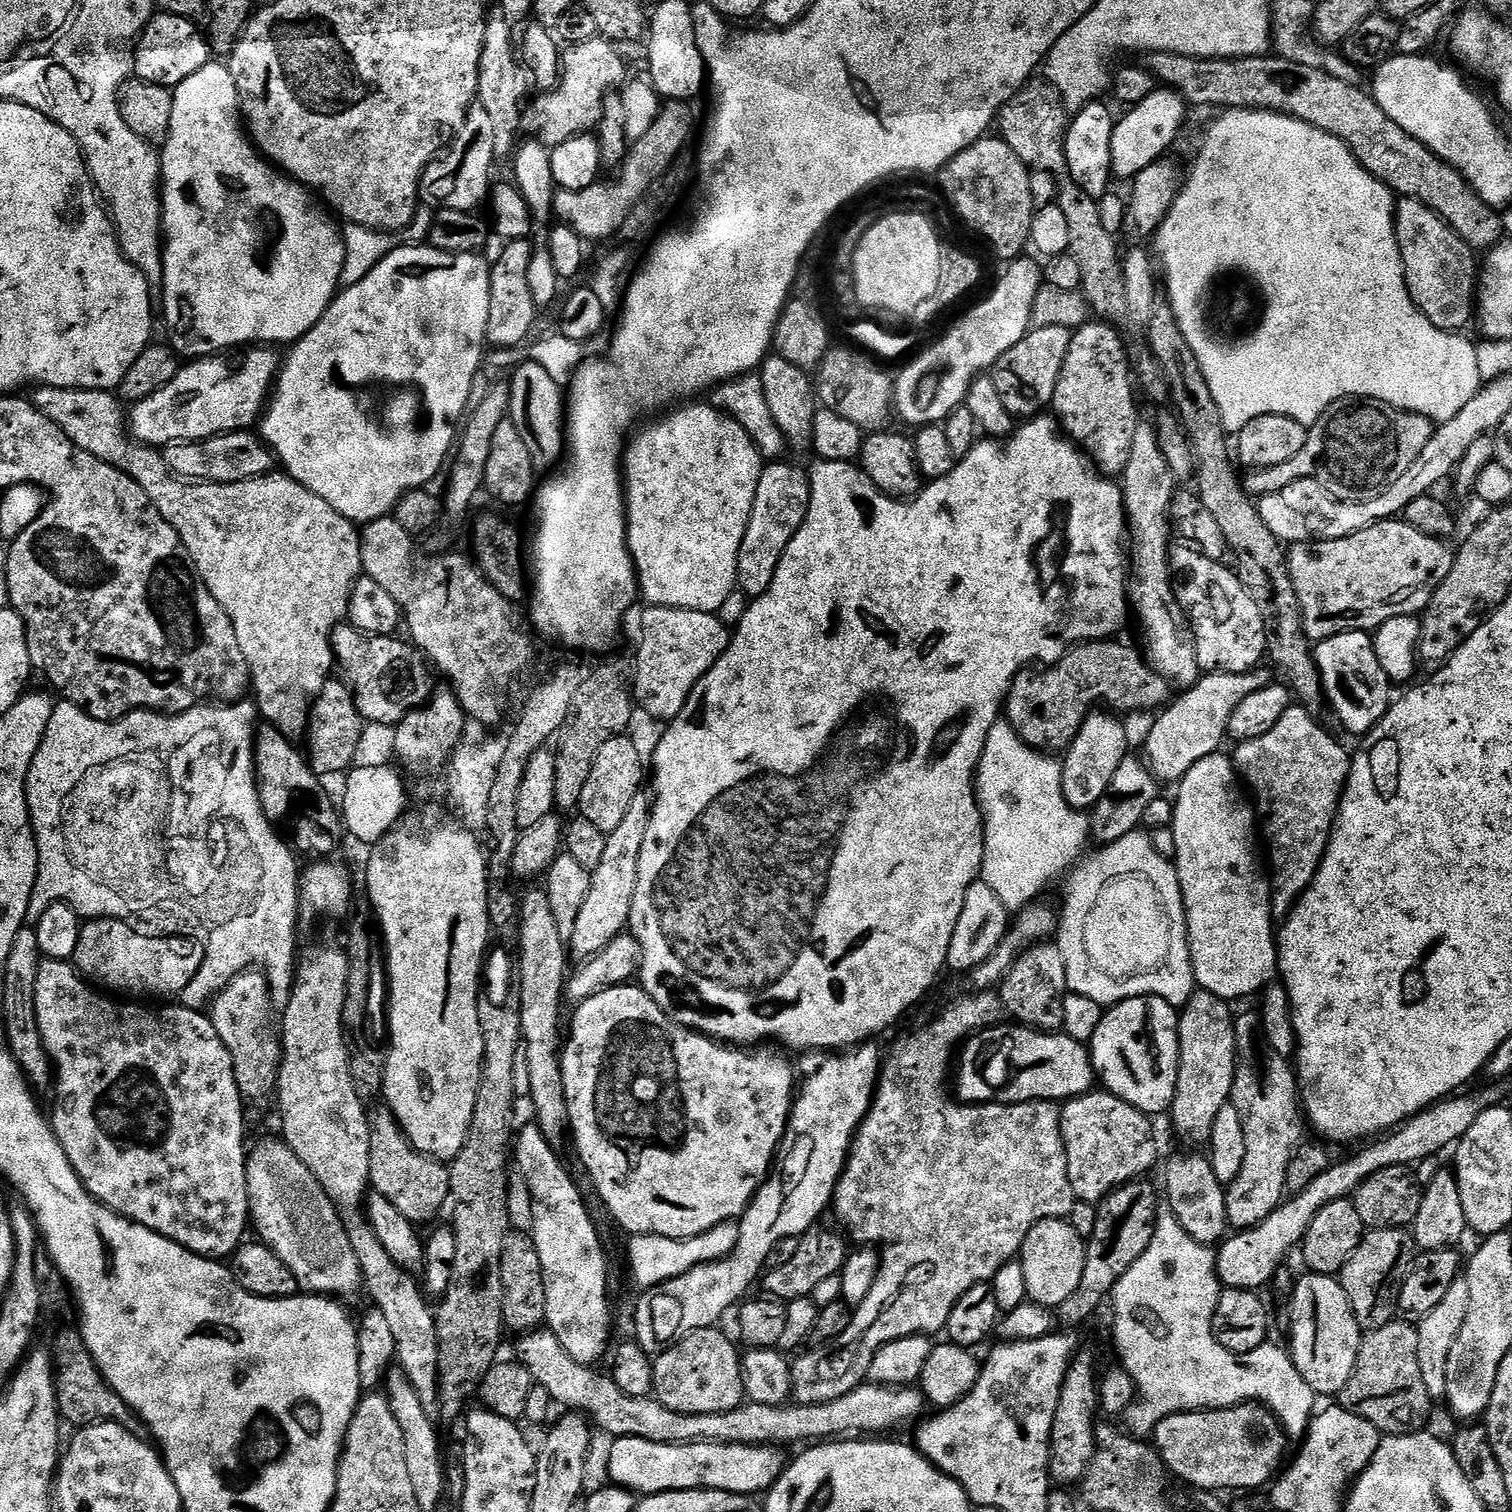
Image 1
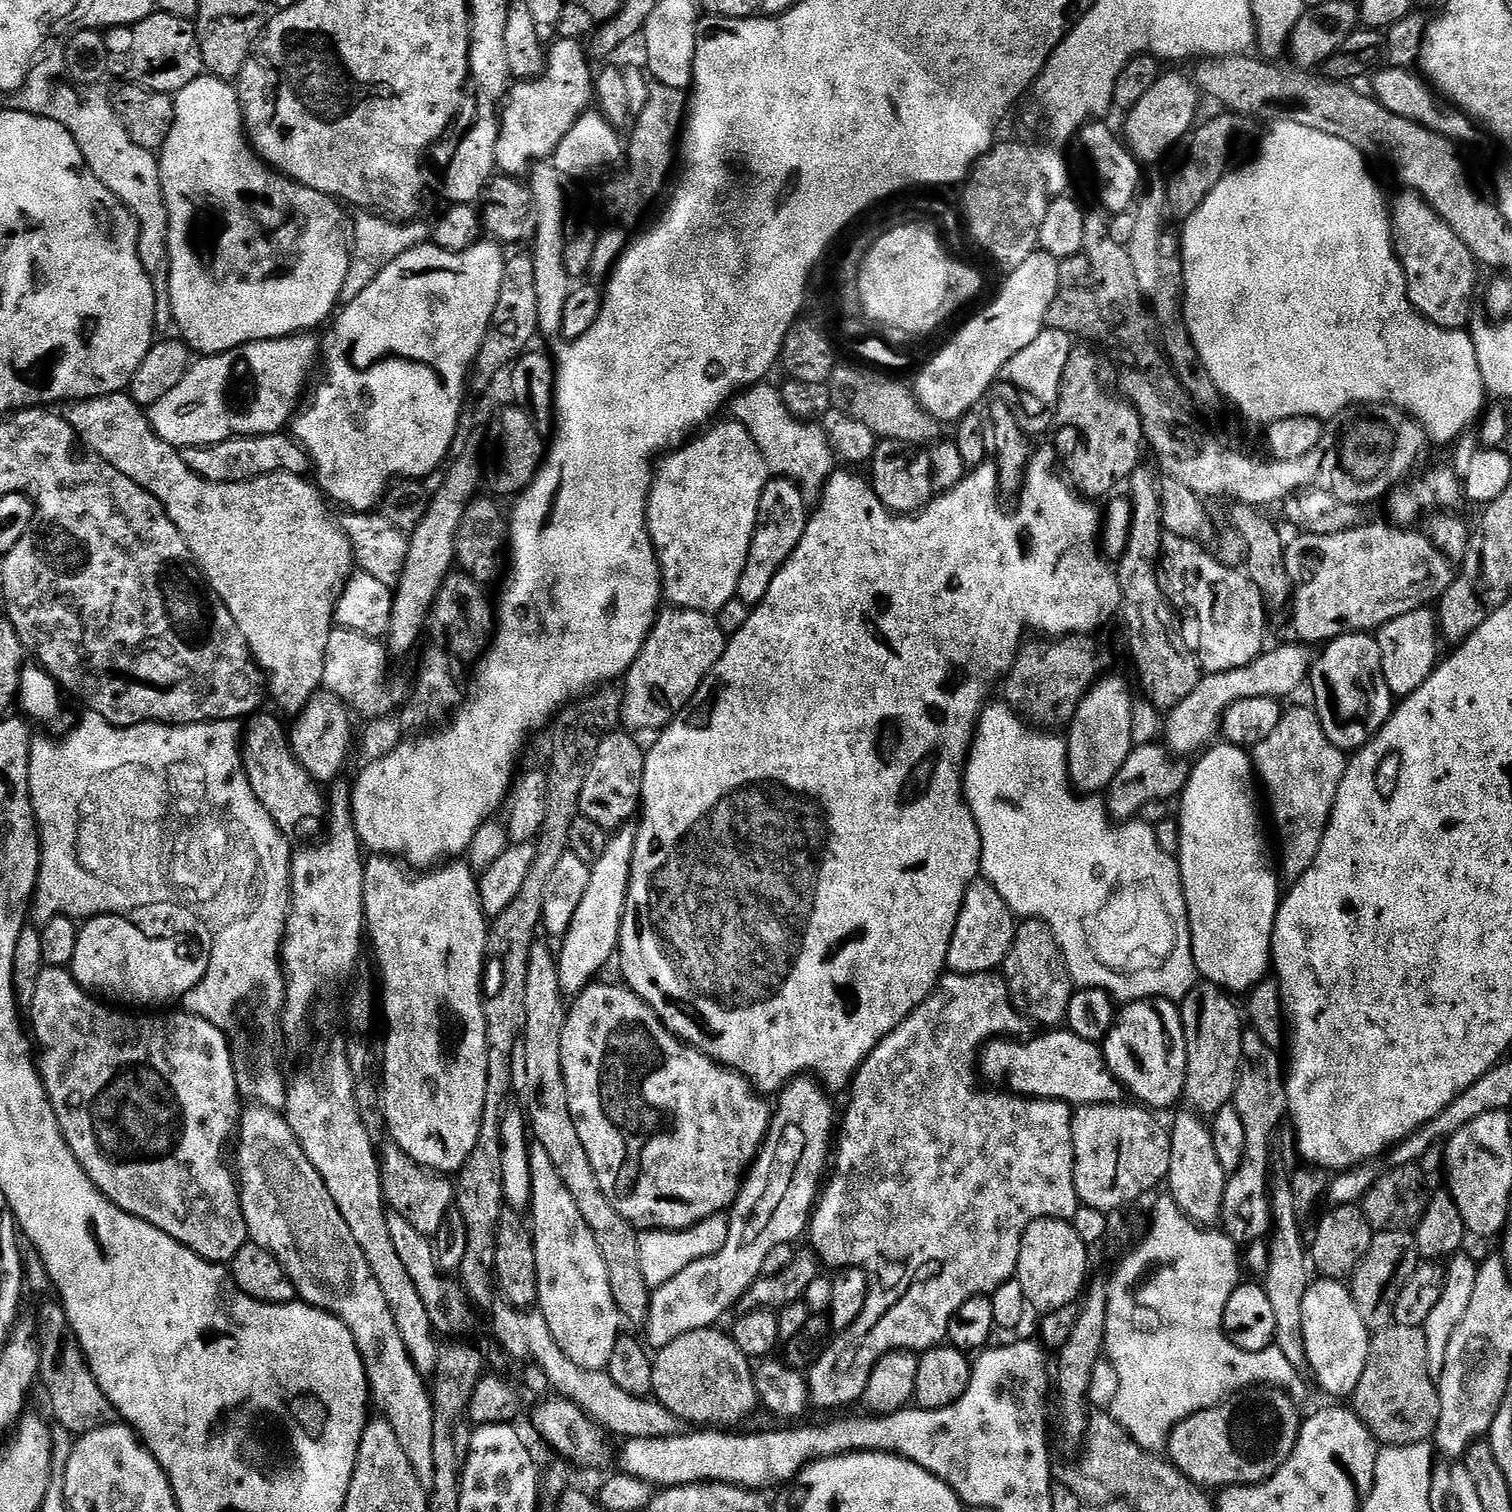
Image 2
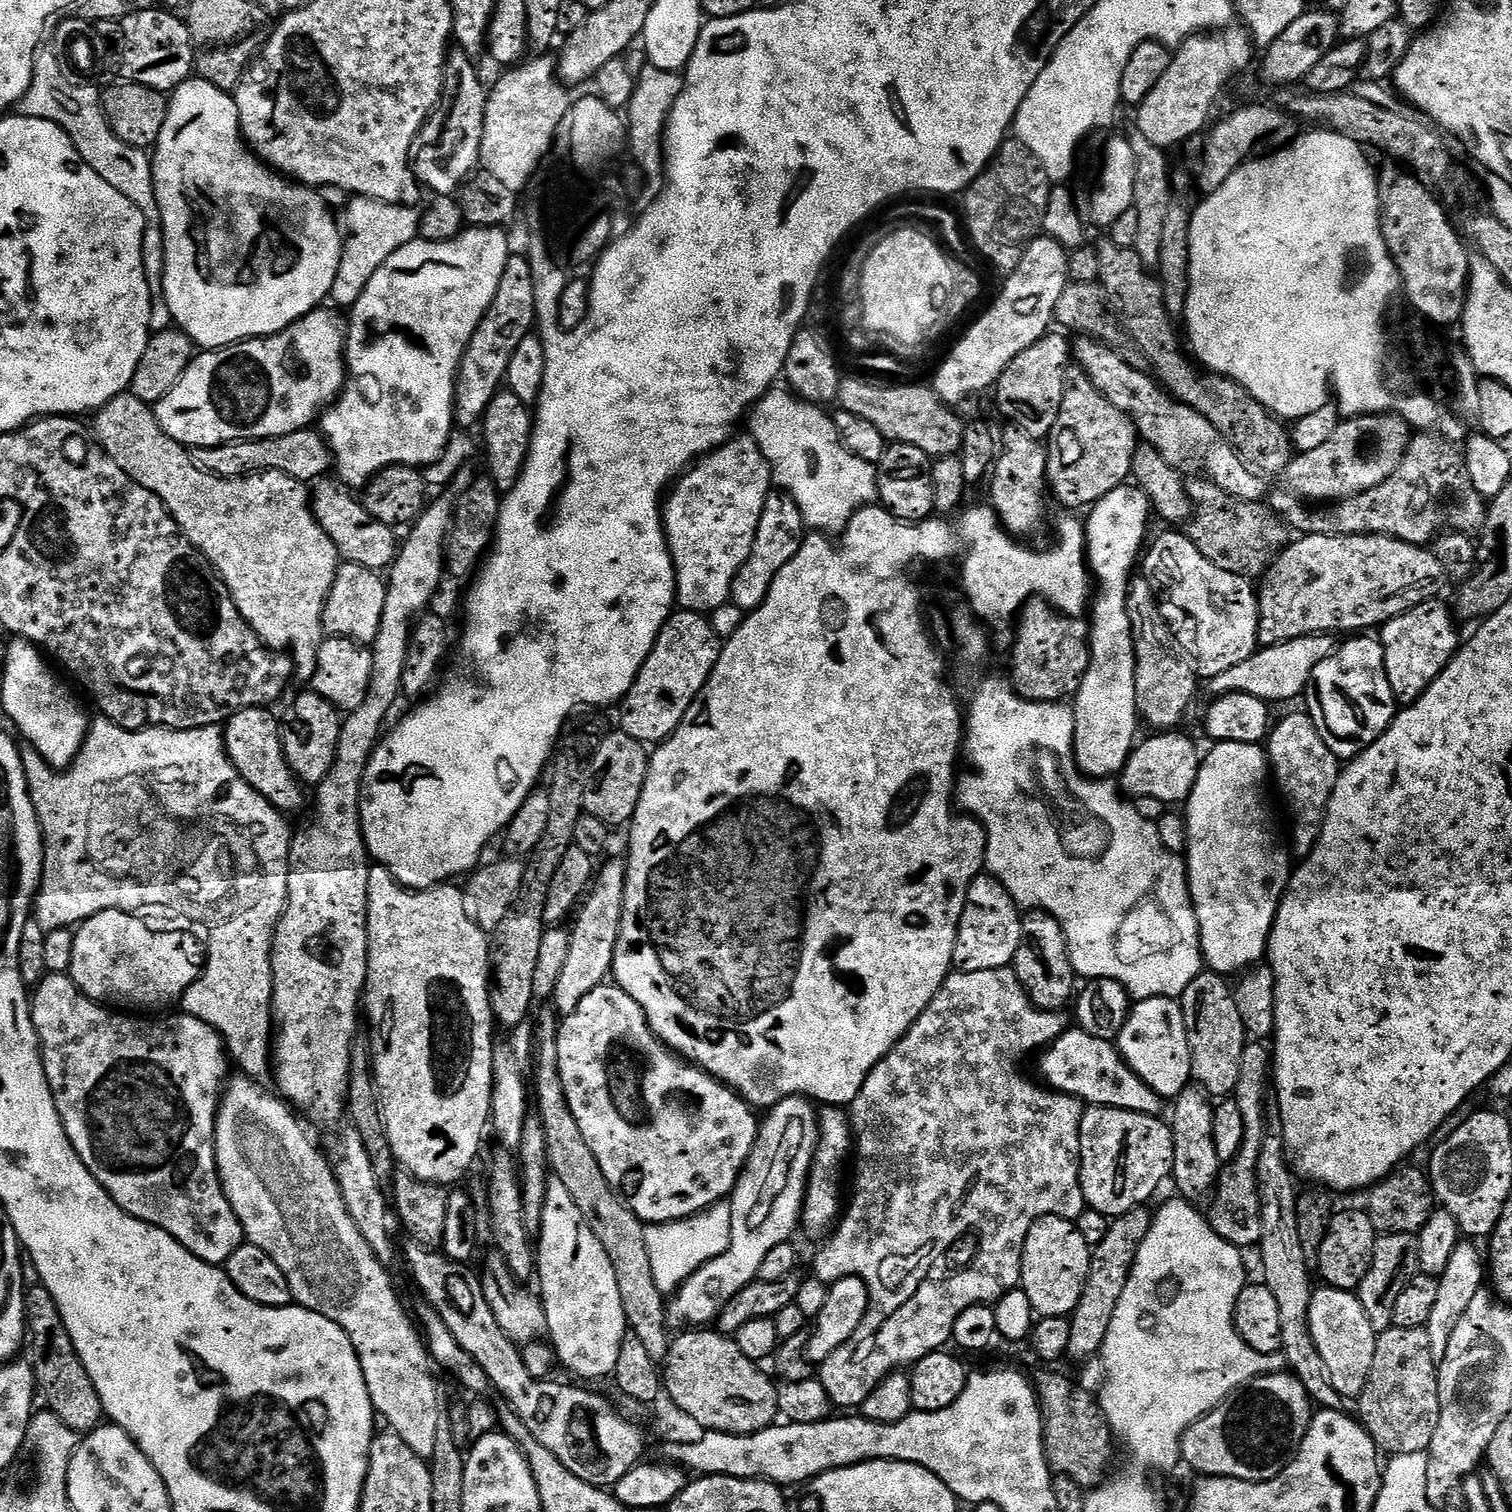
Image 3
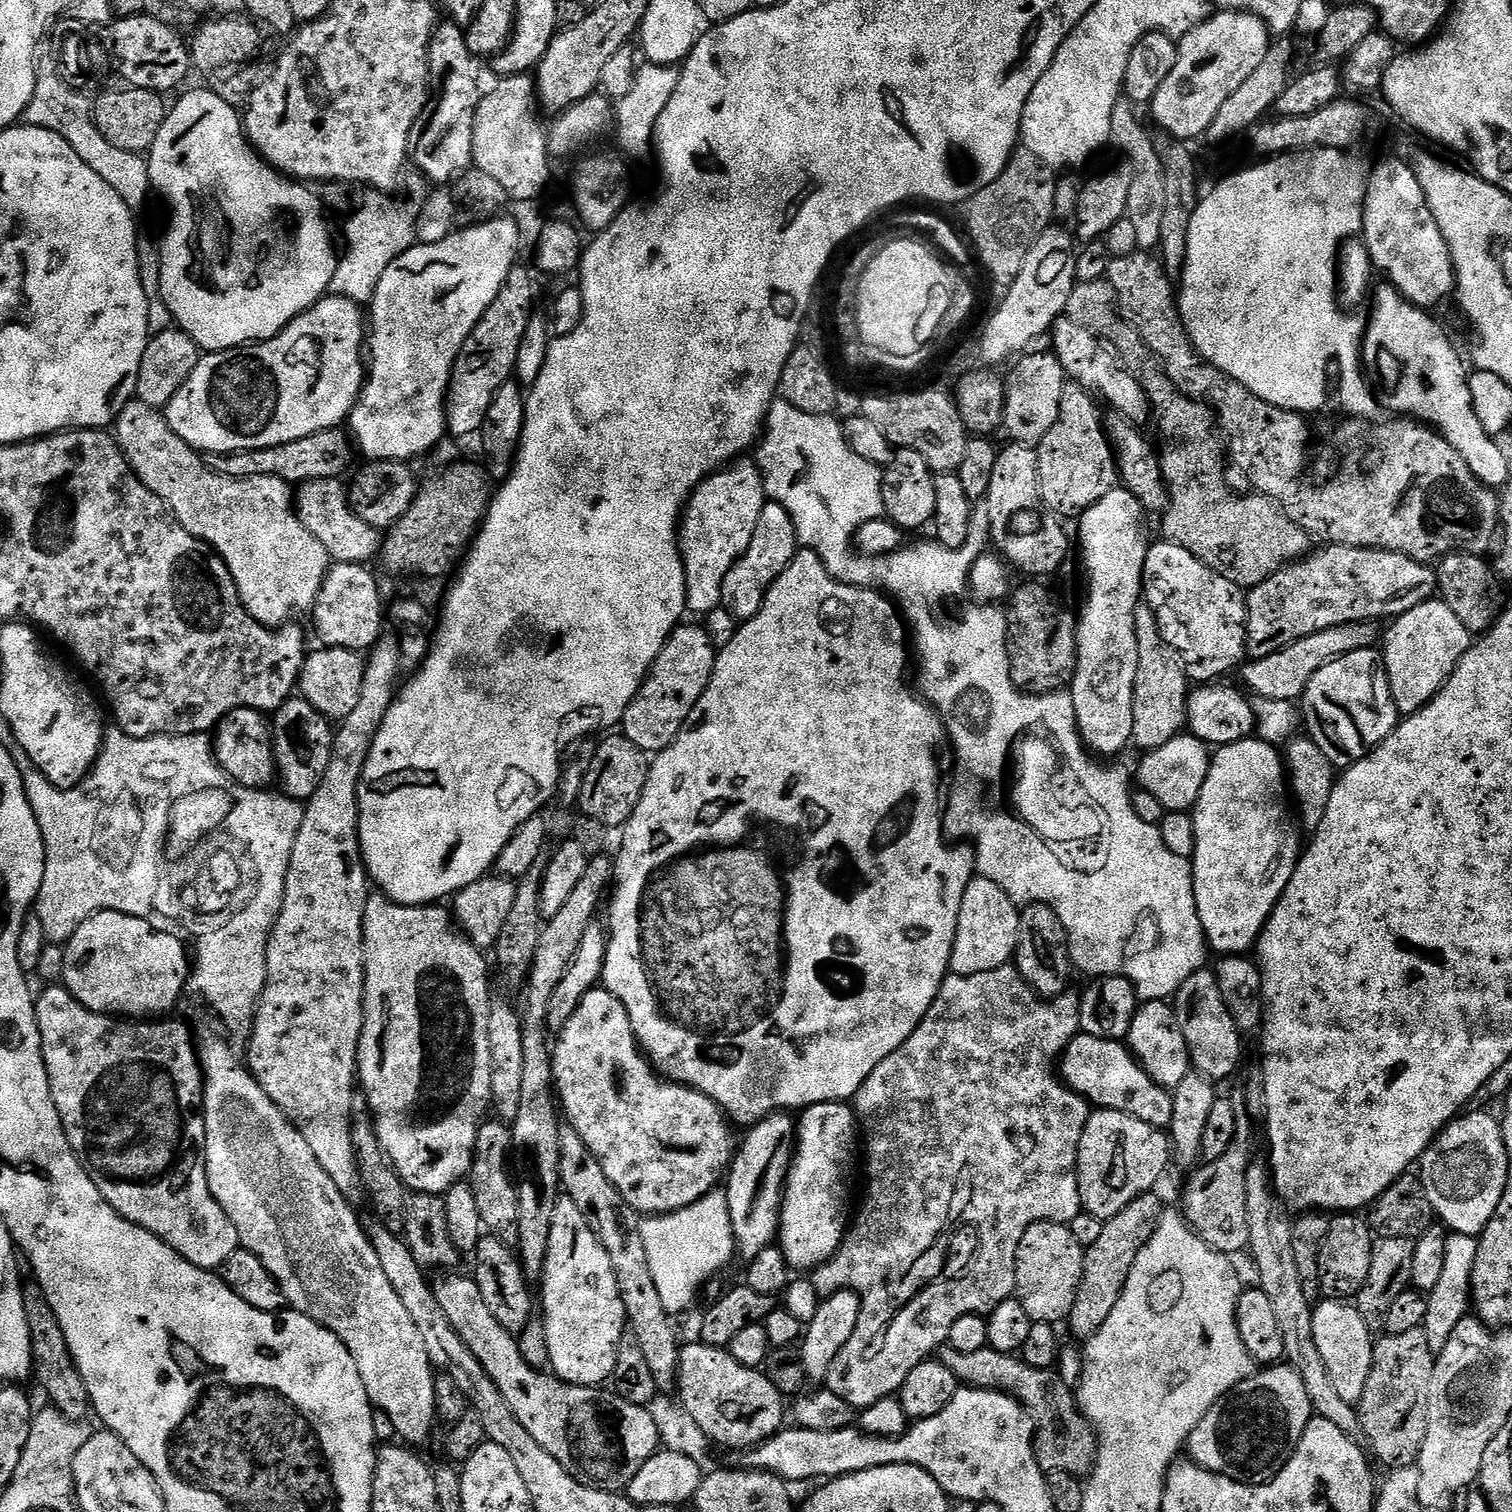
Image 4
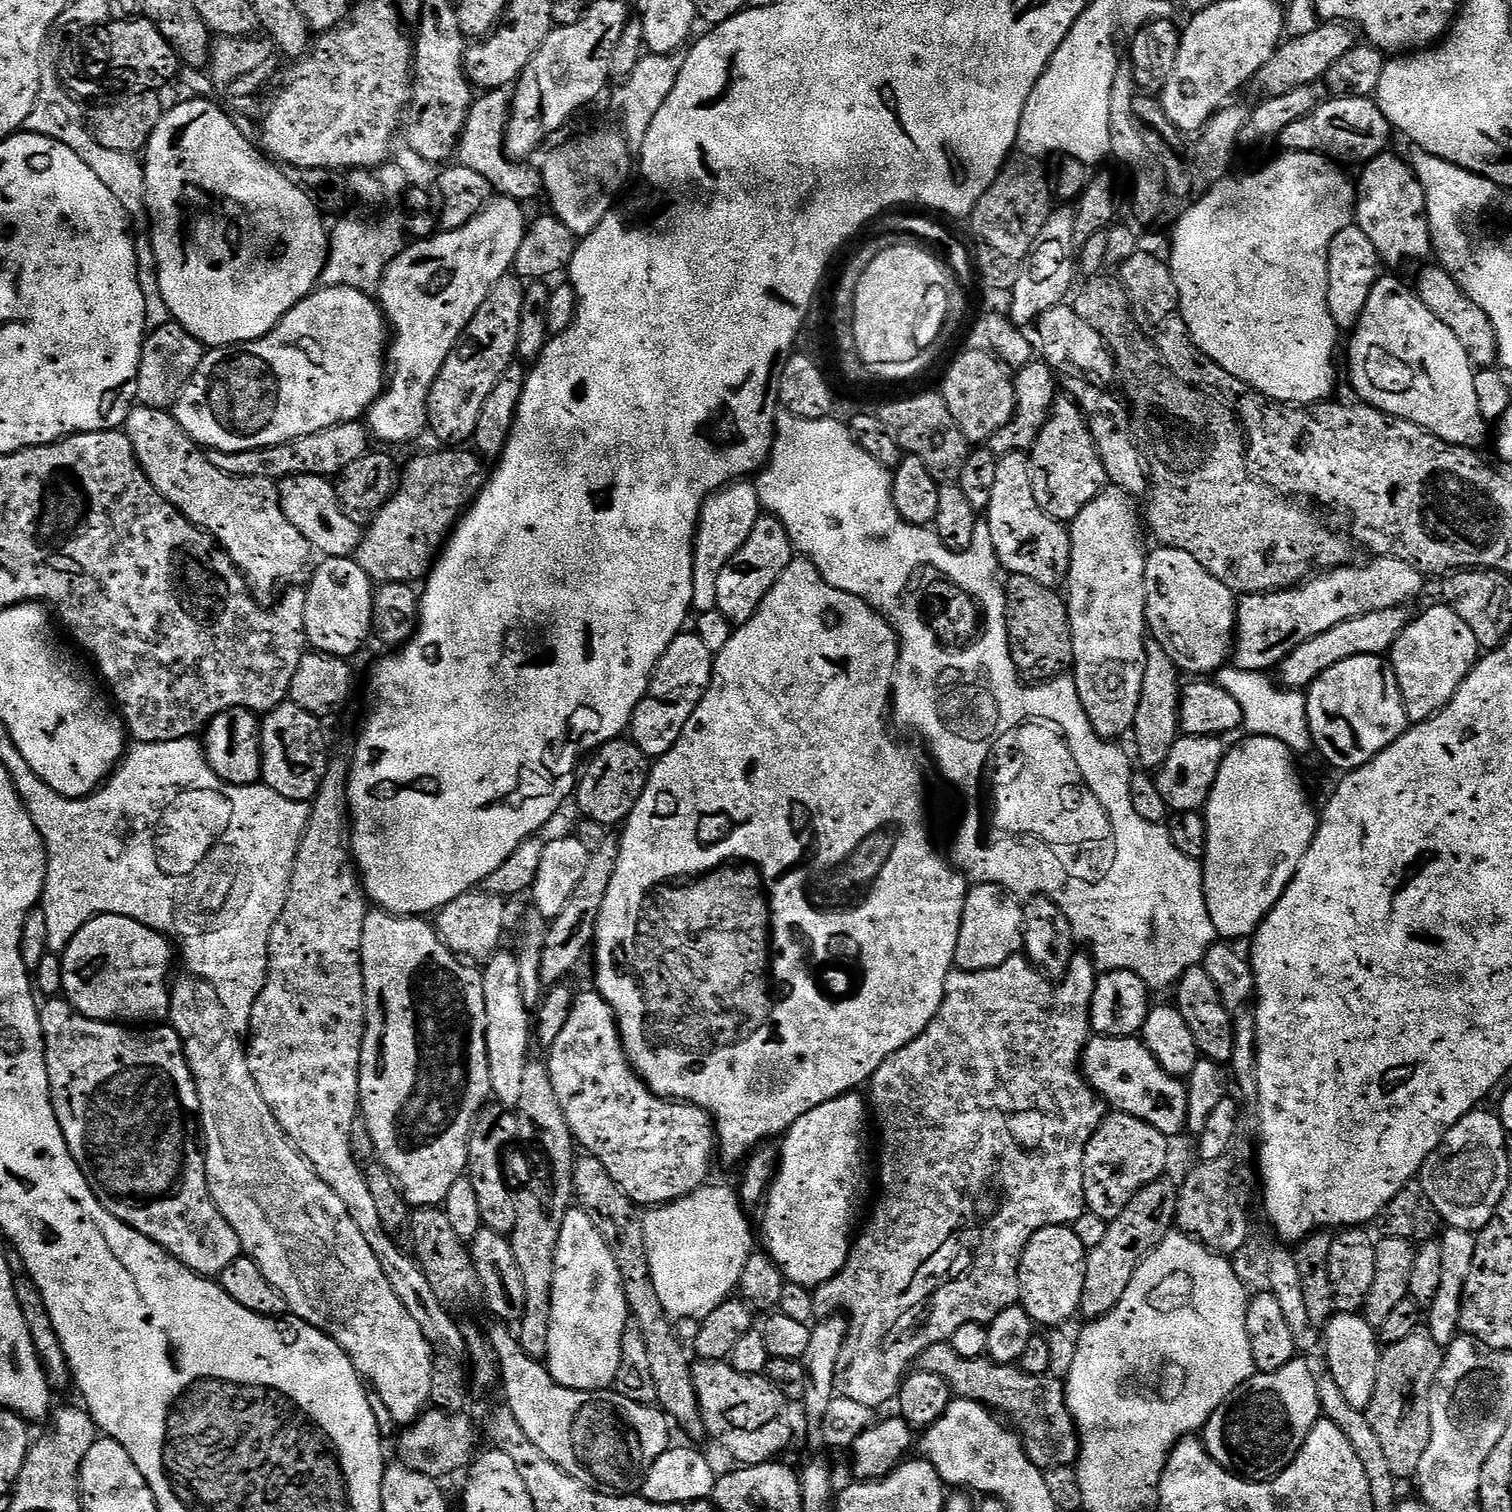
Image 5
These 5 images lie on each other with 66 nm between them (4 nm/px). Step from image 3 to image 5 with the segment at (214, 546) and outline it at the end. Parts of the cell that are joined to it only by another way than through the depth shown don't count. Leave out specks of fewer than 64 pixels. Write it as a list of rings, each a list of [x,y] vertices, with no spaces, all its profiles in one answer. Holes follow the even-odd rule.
[[[133,407],[126,431],[154,490],[169,500],[191,524],[197,524],[216,537],[216,543],[235,562],[257,600],[271,601],[268,599],[277,595],[279,584],[291,585],[299,581],[296,579],[304,571],[309,571],[308,559],[314,556],[314,549],[298,530],[294,530],[290,518],[282,514],[277,481],[231,476],[218,470],[218,466],[210,462],[208,452],[182,430],[175,415],[162,408]]]

